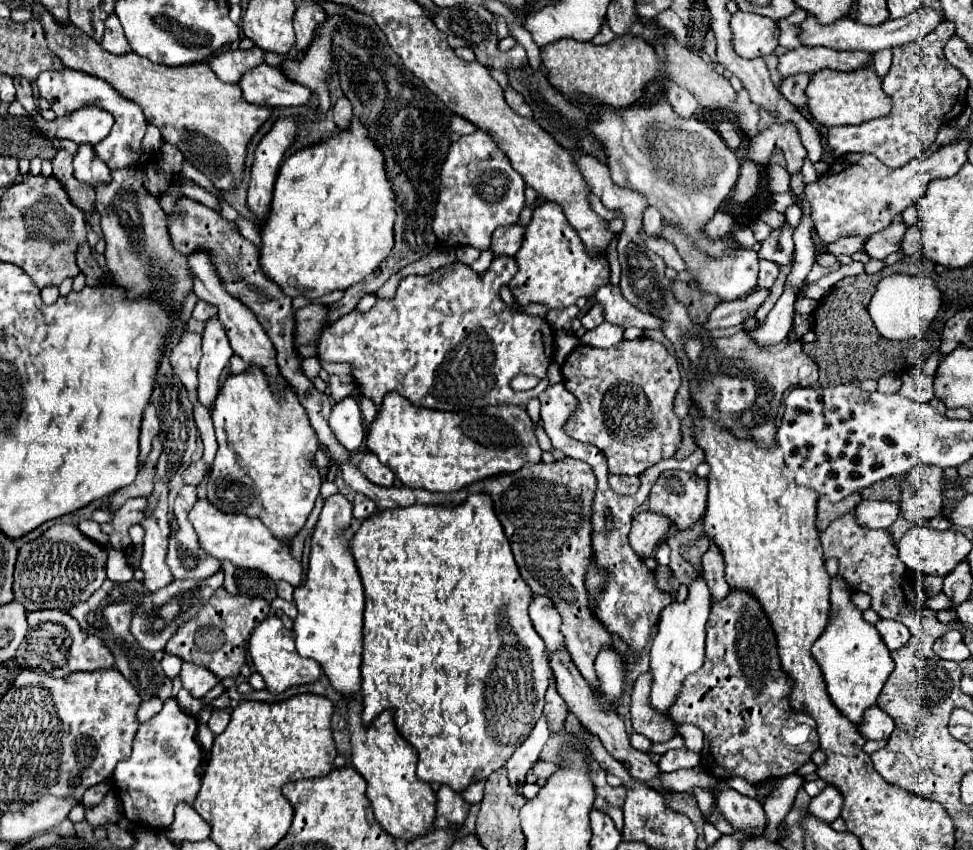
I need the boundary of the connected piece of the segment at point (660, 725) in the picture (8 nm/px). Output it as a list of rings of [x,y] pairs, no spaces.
[[[646,671],[634,681],[632,701],[630,701],[632,727],[636,733],[646,735],[652,743],[664,743],[680,735],[678,725],[670,719],[670,715],[656,713],[656,709],[652,709],[648,701],[650,689],[652,689],[652,673]]]

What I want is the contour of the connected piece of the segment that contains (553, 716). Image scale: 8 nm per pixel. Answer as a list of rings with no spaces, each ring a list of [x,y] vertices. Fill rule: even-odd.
[[[550,677],[548,693],[544,697],[544,701],[546,701],[546,705],[544,705],[544,717],[548,721],[548,727],[554,729],[554,731],[558,731],[558,729],[562,729],[562,723],[566,719],[566,709],[568,707],[564,705],[564,699],[556,693],[556,685],[554,683],[556,683],[556,679]]]

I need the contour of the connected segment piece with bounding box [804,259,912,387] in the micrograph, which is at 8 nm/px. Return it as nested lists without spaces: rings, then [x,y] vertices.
[[[904,259],[896,265],[890,265],[882,269],[876,275],[858,275],[858,277],[844,277],[838,281],[832,291],[822,299],[818,309],[812,313],[814,317],[814,333],[816,341],[804,345],[804,353],[816,361],[820,367],[820,379],[818,385],[822,387],[834,387],[838,383],[850,383],[852,379],[864,381],[864,379],[880,379],[884,373],[902,373],[904,367],[912,367],[910,355],[912,347],[906,349],[906,355],[902,351],[902,341],[888,341],[876,333],[876,327],[872,325],[872,317],[868,317],[868,301],[872,299],[872,293],[882,277],[888,277],[892,273],[904,273]]]

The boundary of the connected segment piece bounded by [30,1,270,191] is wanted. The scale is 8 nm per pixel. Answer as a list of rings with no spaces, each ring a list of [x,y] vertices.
[[[38,1],[30,3],[32,17],[40,19],[44,25],[48,47],[62,59],[64,67],[100,77],[122,97],[128,97],[140,105],[146,121],[160,129],[162,139],[174,147],[180,147],[186,161],[202,171],[216,189],[226,191],[240,183],[246,145],[258,127],[270,117],[270,107],[246,103],[242,99],[240,87],[220,81],[208,63],[166,67],[156,65],[146,57],[136,55],[134,51],[126,53],[124,57],[116,57],[114,53],[108,53],[98,41],[92,41],[92,37],[76,29],[76,25],[60,25],[60,21],[52,21],[52,13],[46,11],[48,9]]]

